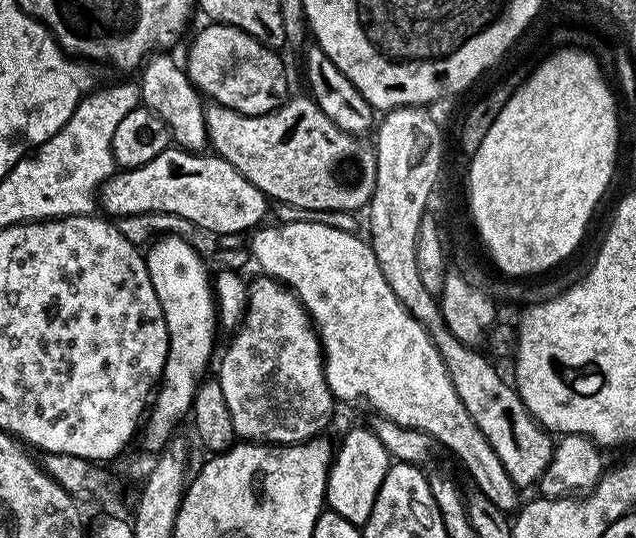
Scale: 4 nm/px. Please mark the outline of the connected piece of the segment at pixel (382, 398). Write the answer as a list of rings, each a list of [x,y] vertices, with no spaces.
[[[327,222],[267,225],[260,225],[250,235],[251,254],[266,277],[276,278],[295,293],[315,323],[319,343],[323,345],[323,371],[332,399],[339,401],[340,398],[343,402],[367,401],[376,410],[376,415],[405,428],[425,432],[442,449],[444,446],[459,457],[460,464],[475,481],[474,489],[478,493],[493,500],[497,508],[505,512],[514,511],[520,505],[520,487],[509,480],[509,472],[505,472],[497,452],[489,448],[489,440],[481,436],[481,428],[477,428],[477,424],[473,424],[473,416],[465,412],[465,404],[461,404],[461,396],[457,396],[457,388],[453,388],[453,380],[449,380],[445,360],[441,352],[437,352],[429,332],[405,309],[401,300],[397,300],[393,288],[389,288],[389,280],[385,280],[381,264],[377,264],[377,256],[371,250],[370,241],[363,239],[362,242],[357,235],[339,226],[330,226]]]

